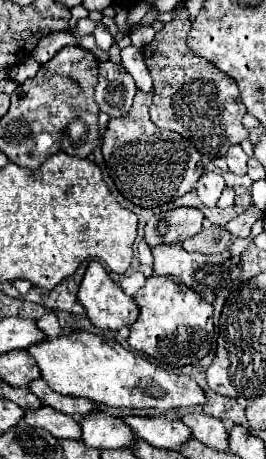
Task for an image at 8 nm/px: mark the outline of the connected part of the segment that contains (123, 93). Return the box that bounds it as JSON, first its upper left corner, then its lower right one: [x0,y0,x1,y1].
[95,62,137,118]

